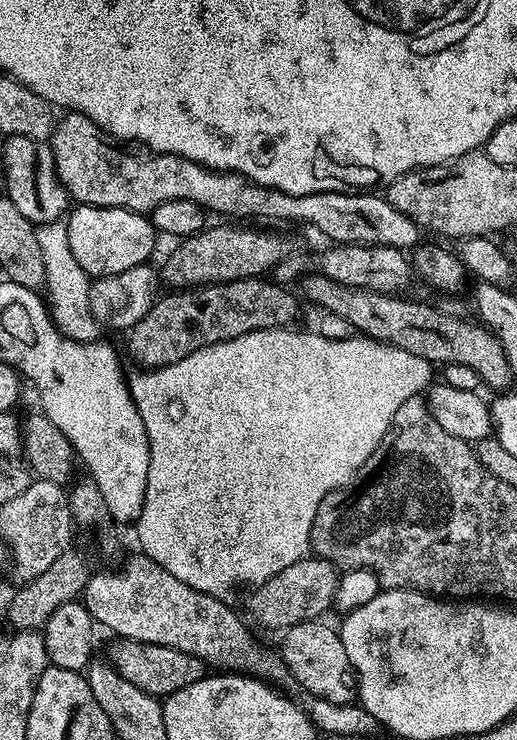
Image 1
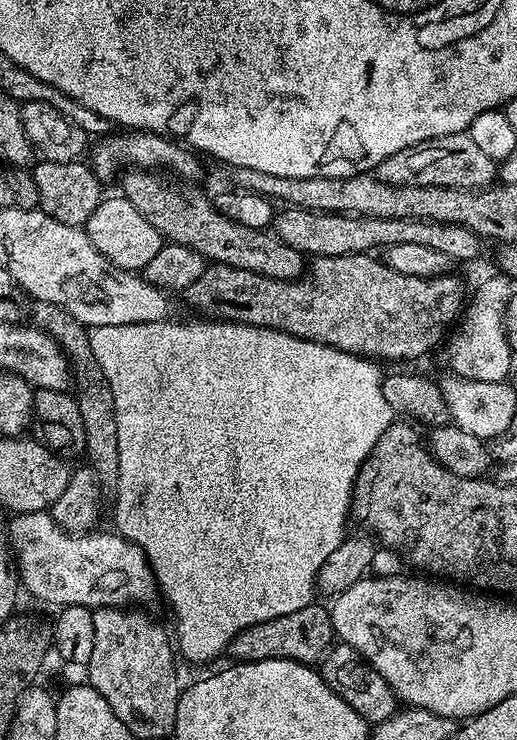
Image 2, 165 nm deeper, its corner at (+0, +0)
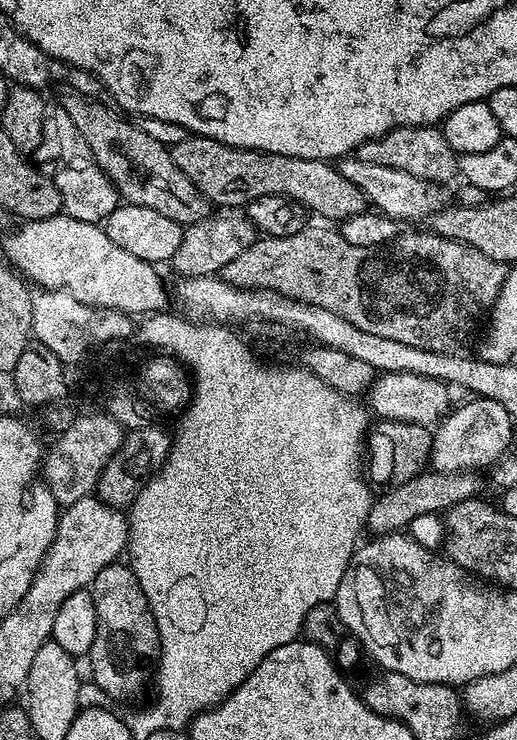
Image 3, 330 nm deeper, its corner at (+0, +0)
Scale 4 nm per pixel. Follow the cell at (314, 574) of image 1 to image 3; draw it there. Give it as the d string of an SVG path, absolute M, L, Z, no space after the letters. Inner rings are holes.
M425 470L419 472L410 482L397 488L381 491L372 501L372 509L368 515L367 531L372 534L387 534L407 529L414 518L431 512L447 513L449 508L458 506L458 502L477 499L480 492L479 471L471 472L438 472Z

